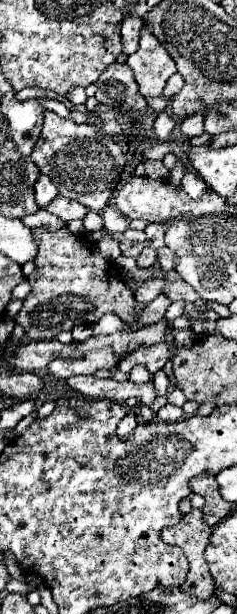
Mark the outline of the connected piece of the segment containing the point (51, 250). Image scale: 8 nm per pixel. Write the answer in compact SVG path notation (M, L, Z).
M64 226L60 230L32 228L32 234L34 234L34 238L38 242L38 254L34 256L36 270L28 276L32 292L28 294L28 298L24 300L22 310L16 316L16 322L24 326L26 334L32 340L54 340L60 330L72 330L72 326L84 324L84 322L86 324L94 324L94 322L98 322L108 312L116 314L126 324L136 324L136 322L140 322L140 324L152 324L152 322L162 320L164 314L166 314L166 308L172 304L170 298L166 298L164 294L160 294L148 306L144 306L144 310L140 314L136 314L134 308L138 306L138 300L132 296L132 290L118 278L114 264L108 262L108 260L104 260L96 248L84 246L82 238L78 234L74 234L68 226Z

